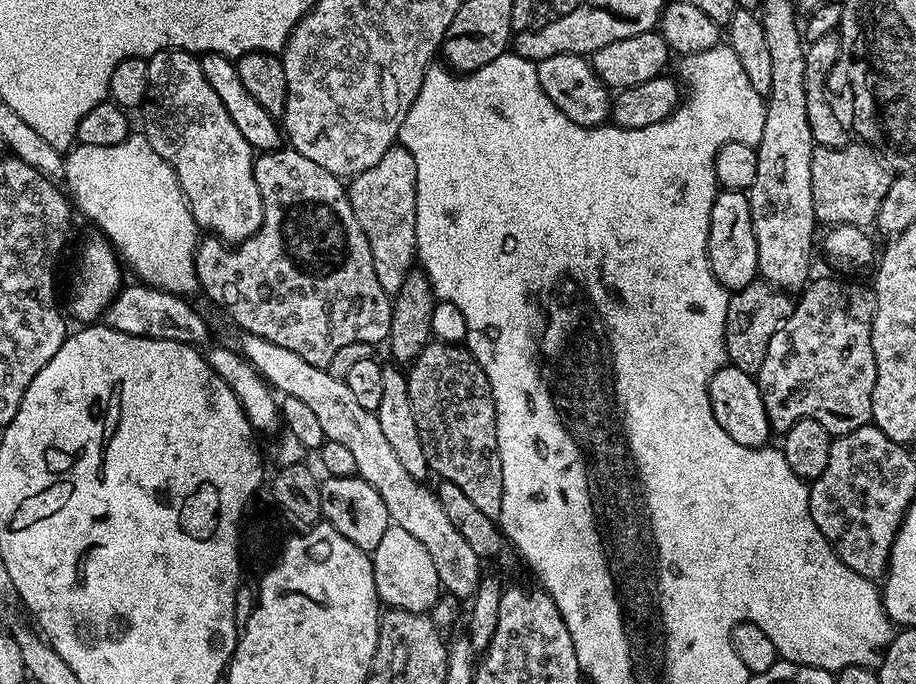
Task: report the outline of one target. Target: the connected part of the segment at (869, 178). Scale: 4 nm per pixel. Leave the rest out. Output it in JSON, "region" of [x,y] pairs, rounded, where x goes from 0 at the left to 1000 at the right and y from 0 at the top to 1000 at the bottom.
{"region":[[[942,208],[929,209],[922,216],[888,215],[884,266],[889,313],[896,329],[951,329],[959,301],[963,301],[963,289],[967,289],[967,278],[974,270],[975,253],[969,253],[968,243],[956,230],[960,227]]]}

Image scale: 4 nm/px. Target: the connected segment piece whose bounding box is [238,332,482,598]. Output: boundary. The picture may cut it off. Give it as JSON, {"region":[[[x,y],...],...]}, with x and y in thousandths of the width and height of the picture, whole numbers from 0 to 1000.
{"region":[[[262,485],[261,513],[278,535],[281,544],[302,575],[325,582],[341,604],[347,605],[347,618],[352,621],[355,639],[365,646],[373,646],[384,662],[389,696],[404,708],[413,719],[421,737],[427,765],[438,769],[445,781],[452,781],[461,798],[465,798],[465,810],[469,810],[474,822],[474,833],[478,833],[480,858],[486,867],[501,874],[514,874],[520,870],[520,858],[526,841],[526,816],[513,804],[513,792],[504,787],[502,776],[491,763],[475,718],[466,706],[448,699],[448,693],[434,675],[430,656],[417,635],[417,623],[413,623],[410,604],[396,596],[386,583],[382,564],[376,556],[362,553],[356,538],[348,538],[334,523],[325,523],[321,512],[312,512],[312,506],[299,506],[290,494],[282,494],[282,488]]]}

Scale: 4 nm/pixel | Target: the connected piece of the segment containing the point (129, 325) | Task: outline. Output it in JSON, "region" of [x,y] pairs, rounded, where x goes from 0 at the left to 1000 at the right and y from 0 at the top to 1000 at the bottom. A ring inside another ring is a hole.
{"region":[[[156,412],[132,420],[114,456],[112,472],[119,480],[143,491],[189,497],[211,506],[222,504],[227,491],[227,474],[209,450],[206,440],[189,427],[178,427]]]}

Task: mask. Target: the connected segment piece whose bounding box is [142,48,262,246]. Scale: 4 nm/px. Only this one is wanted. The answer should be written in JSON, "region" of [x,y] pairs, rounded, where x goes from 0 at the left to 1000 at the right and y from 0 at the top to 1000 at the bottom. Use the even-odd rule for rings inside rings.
{"region":[[[183,70],[160,83],[162,136],[157,140],[157,187],[155,197],[168,213],[170,224],[192,250],[201,291],[214,322],[215,335],[257,360],[275,346],[286,330],[286,284],[282,284],[282,266],[277,266],[277,218],[255,184],[242,143],[234,137],[234,126],[225,120],[217,86],[211,77],[194,70]]]}

